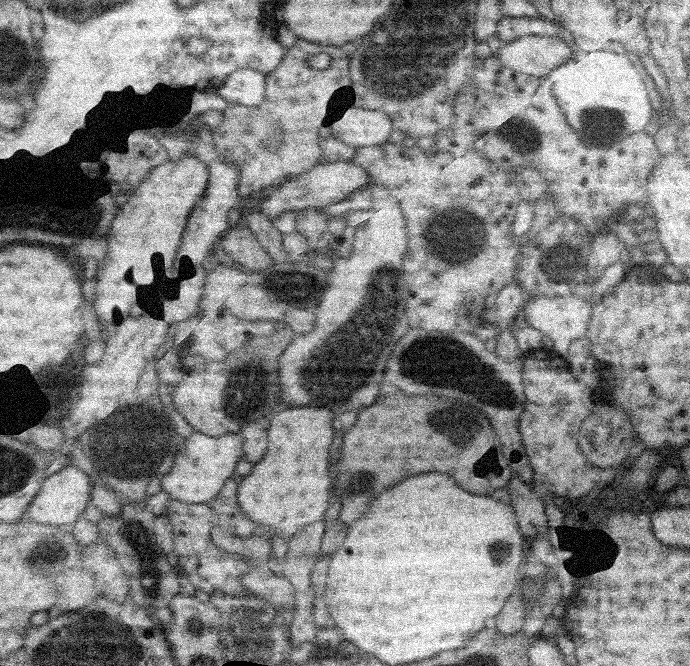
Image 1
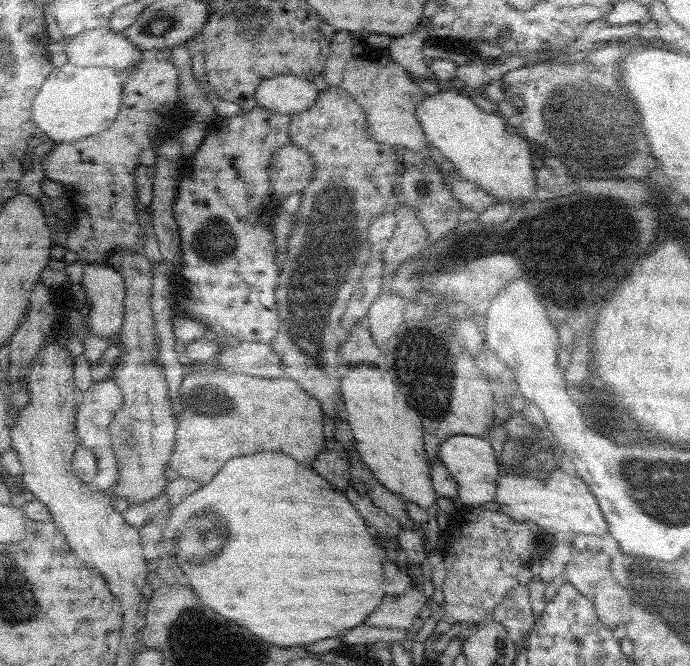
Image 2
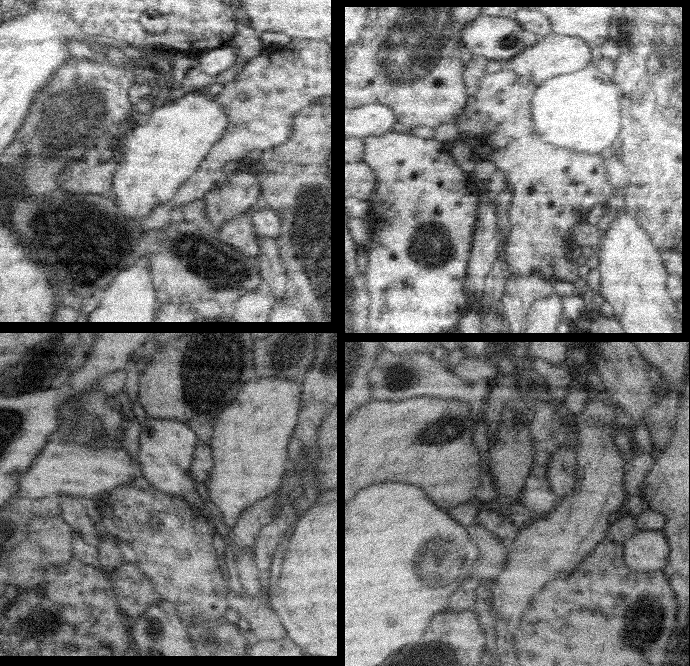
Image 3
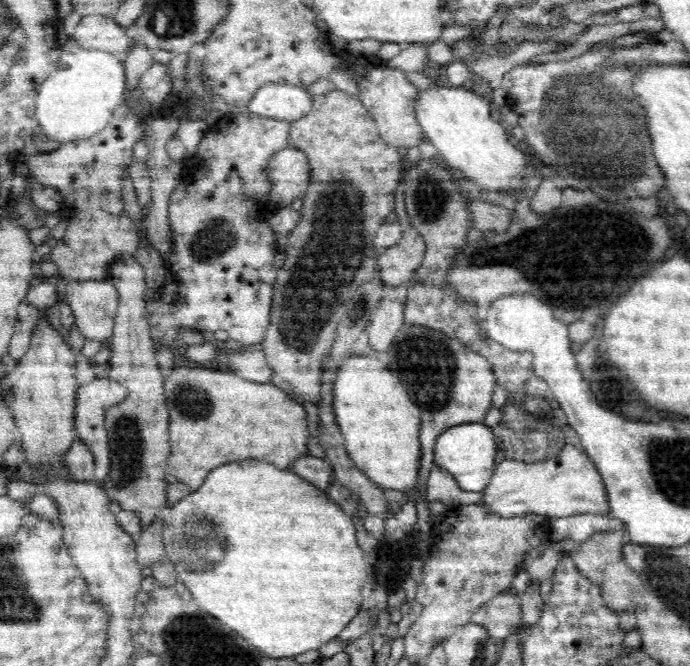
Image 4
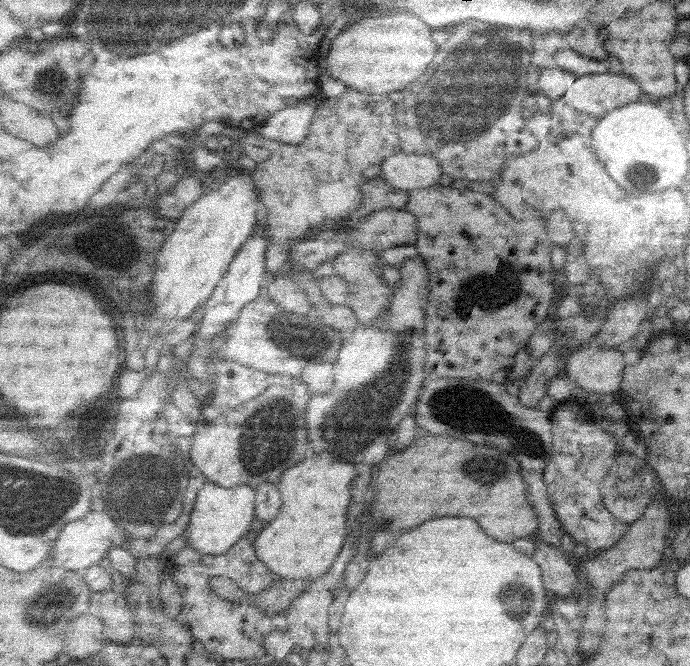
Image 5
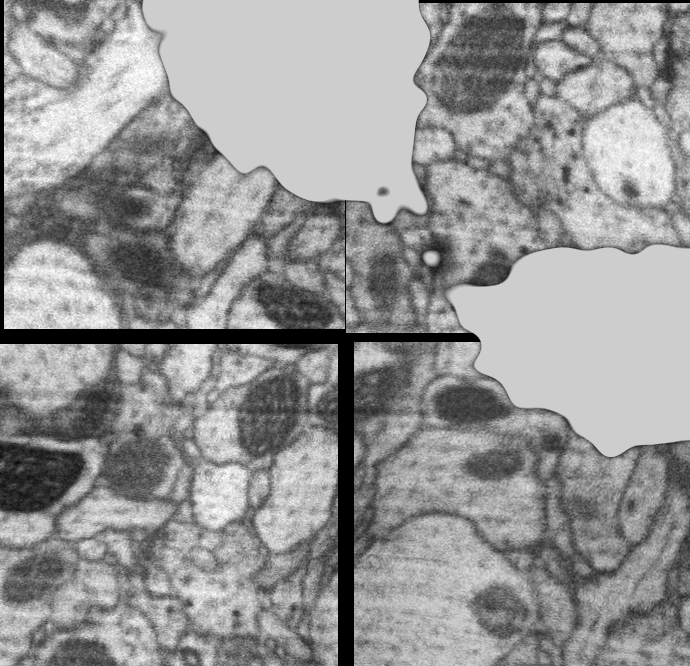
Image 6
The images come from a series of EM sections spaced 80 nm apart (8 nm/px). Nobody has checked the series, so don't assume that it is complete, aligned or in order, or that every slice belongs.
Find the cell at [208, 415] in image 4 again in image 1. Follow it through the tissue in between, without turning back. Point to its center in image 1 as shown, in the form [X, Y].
[400, 436]

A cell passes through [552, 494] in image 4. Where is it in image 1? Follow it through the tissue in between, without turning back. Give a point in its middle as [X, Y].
[64, 496]

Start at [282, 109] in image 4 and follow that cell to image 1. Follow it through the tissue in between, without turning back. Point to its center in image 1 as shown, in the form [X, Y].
[356, 126]

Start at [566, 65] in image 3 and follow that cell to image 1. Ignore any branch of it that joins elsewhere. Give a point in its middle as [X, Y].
[536, 56]

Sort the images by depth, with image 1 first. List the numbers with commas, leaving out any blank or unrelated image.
1, 5, 6, 3, 2, 4

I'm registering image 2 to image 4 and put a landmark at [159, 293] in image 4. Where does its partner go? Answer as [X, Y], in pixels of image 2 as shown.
[163, 287]

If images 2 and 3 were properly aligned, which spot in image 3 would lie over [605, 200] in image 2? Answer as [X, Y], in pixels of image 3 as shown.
[53, 191]

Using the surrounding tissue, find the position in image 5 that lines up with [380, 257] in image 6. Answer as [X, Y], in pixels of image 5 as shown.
[372, 275]

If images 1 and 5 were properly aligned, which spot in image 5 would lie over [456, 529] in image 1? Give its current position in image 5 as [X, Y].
[473, 577]

